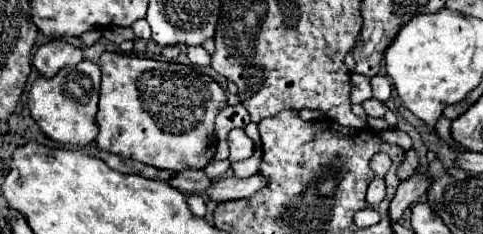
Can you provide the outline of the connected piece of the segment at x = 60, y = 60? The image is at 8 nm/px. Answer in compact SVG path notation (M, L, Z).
M53 39L51 43L41 45L33 55L33 65L45 77L53 77L65 65L75 65L83 59L83 51L63 39Z

